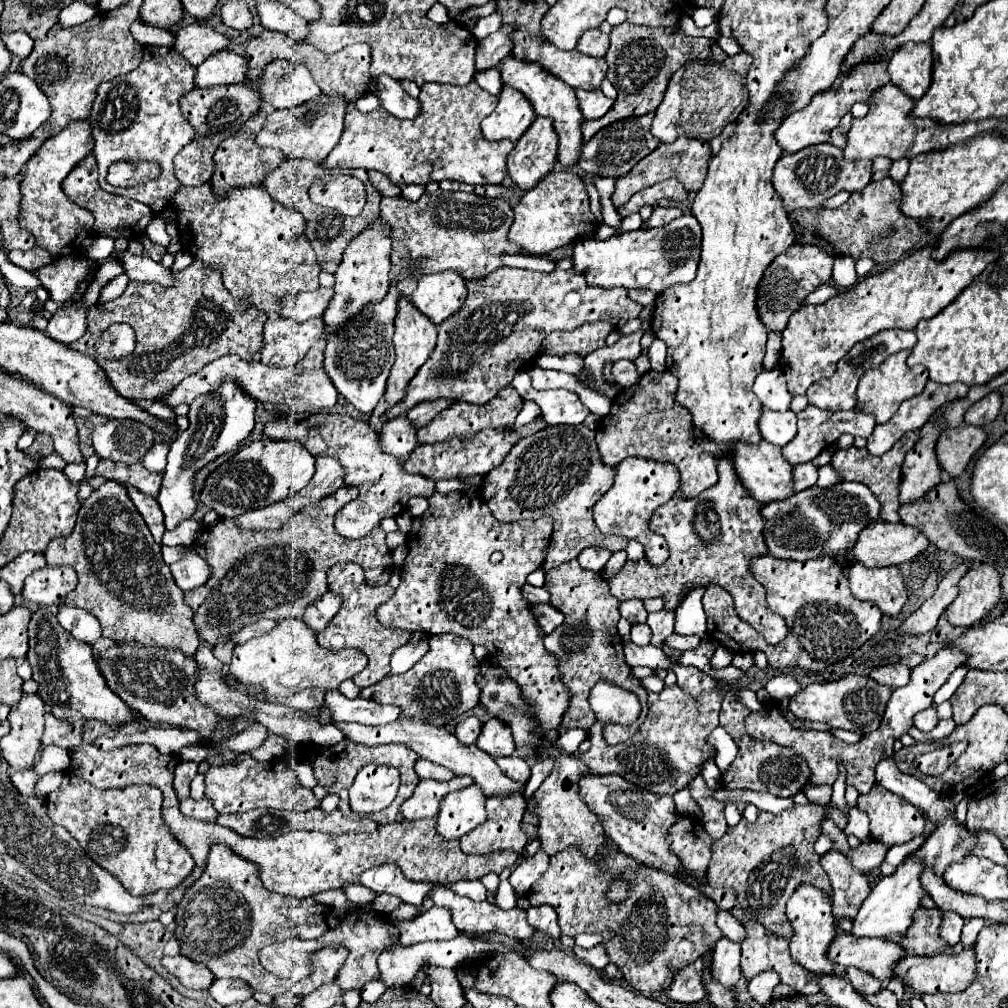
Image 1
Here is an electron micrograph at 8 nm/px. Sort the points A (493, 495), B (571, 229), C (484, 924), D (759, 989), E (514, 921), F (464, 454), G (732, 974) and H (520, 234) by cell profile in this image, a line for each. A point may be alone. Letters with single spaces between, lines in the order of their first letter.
A
B H
C E
D
F
G

